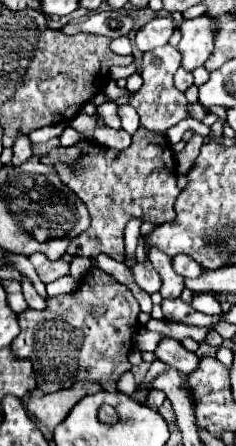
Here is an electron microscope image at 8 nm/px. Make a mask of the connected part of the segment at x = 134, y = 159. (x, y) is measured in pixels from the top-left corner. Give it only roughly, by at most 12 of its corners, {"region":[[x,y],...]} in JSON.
{"region":[[165,135],[123,151],[81,141],[41,159],[91,213],[73,257],[123,262],[131,217],[175,219]]}

